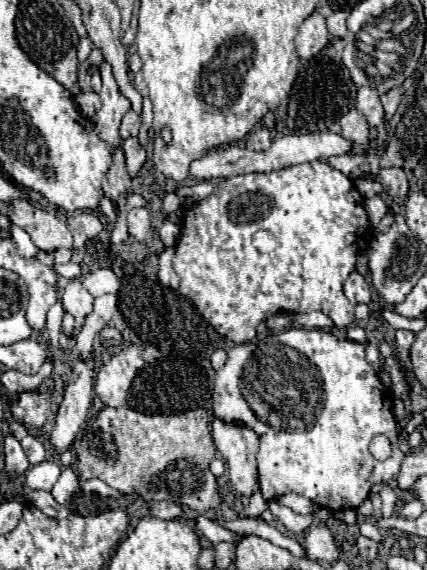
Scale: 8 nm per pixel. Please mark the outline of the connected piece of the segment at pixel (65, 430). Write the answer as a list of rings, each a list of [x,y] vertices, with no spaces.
[[[89,357],[87,361],[75,359],[71,383],[65,389],[65,397],[59,405],[55,425],[51,431],[51,445],[57,453],[63,453],[71,447],[75,435],[85,425],[89,401],[93,395],[93,367],[95,361]]]

